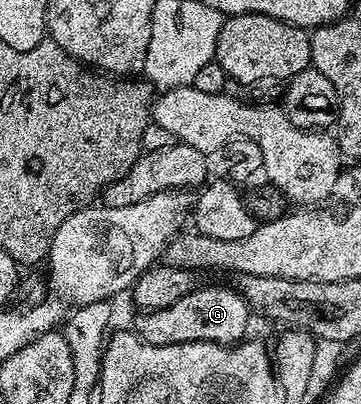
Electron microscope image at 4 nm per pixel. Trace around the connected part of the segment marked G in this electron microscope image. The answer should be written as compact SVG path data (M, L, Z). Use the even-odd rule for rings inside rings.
M200 284L189 295L177 299L173 307L152 313L140 312L133 325L139 338L150 345L172 345L212 341L218 345L234 345L246 338L249 310L245 299L234 287Z

